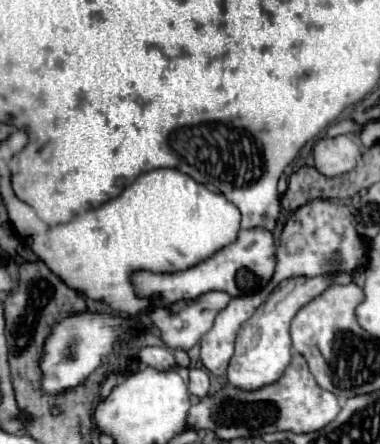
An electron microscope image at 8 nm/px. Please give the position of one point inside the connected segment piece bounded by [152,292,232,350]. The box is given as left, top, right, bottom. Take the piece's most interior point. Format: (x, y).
(183, 325)

